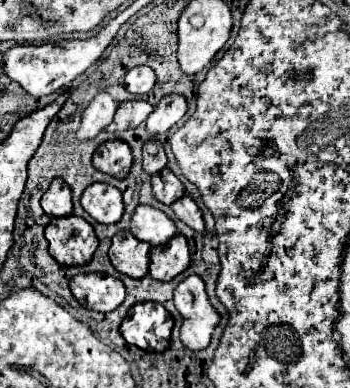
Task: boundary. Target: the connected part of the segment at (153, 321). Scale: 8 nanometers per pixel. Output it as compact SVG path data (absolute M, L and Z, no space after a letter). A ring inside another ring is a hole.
M153 301L135 303L121 323L127 343L143 351L165 351L169 347L173 319L169 311Z

